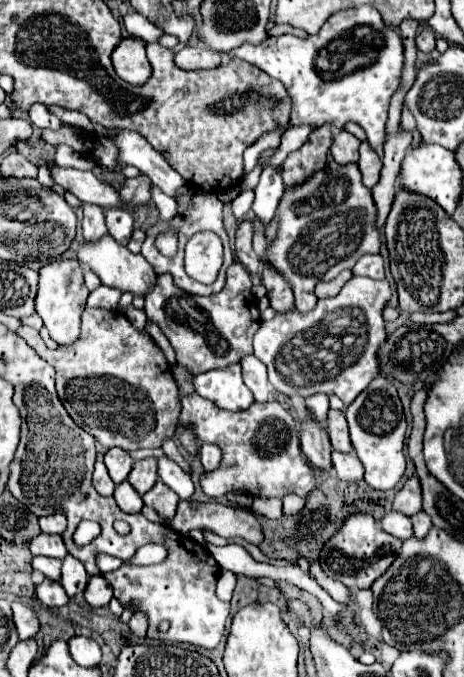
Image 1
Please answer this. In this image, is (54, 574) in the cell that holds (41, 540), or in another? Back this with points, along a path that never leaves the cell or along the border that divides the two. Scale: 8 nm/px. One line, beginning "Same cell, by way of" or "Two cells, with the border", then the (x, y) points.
Two cells, with the border (33, 557), (47, 556), (50, 558), (57, 558), (62, 561)

